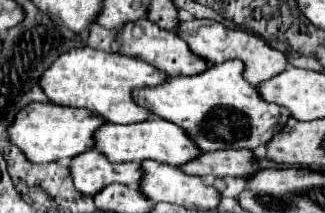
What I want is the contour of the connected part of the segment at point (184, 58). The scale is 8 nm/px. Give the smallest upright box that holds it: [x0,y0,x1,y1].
[118,18,206,76]

